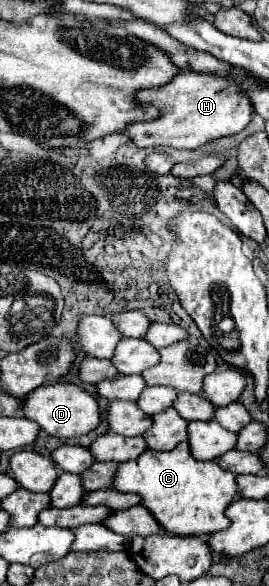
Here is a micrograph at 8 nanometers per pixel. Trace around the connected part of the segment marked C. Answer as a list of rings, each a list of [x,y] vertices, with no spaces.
[[[180,442],[174,450],[146,450],[134,460],[122,462],[114,474],[114,490],[138,494],[142,506],[150,510],[166,534],[192,536],[212,534],[228,526],[224,508],[236,496],[236,474],[220,470],[216,462],[198,462],[188,452],[188,442]]]

